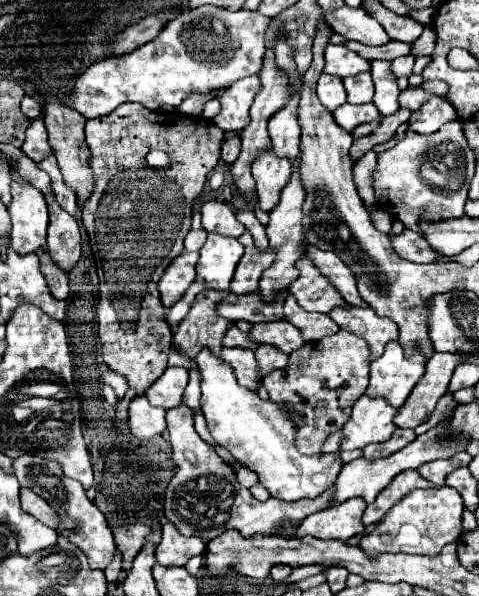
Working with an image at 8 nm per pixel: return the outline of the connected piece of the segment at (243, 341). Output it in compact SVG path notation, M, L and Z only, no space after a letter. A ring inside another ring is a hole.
M232 327L232 331L228 331L228 335L224 337L224 347L244 347L244 349L258 349L258 343L250 341L250 337L246 333L240 331L238 327Z

